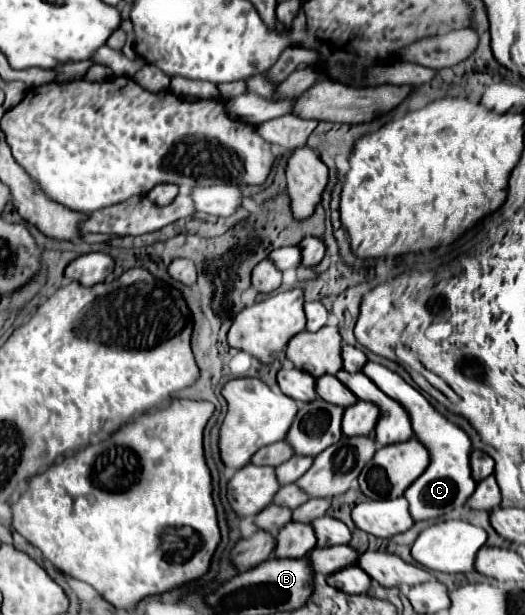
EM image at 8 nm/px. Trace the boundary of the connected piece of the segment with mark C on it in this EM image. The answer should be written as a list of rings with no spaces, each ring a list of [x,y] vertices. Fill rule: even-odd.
[[[367,363],[361,371],[367,373],[367,377],[371,377],[371,381],[375,381],[379,389],[383,389],[383,393],[387,393],[389,397],[395,397],[395,401],[399,401],[411,413],[413,435],[415,439],[423,441],[423,445],[429,451],[429,457],[431,457],[429,467],[403,495],[409,501],[409,513],[413,521],[435,519],[453,511],[455,507],[461,507],[475,491],[475,481],[471,477],[471,467],[469,467],[471,441],[467,433],[459,429],[457,425],[453,425],[451,421],[447,421],[415,387],[405,383],[397,373],[389,371],[387,367],[379,363]]]

